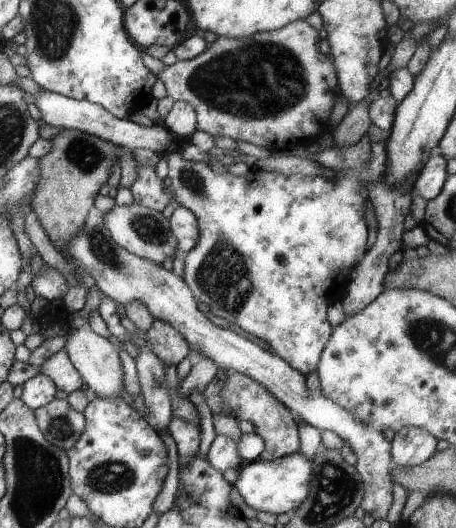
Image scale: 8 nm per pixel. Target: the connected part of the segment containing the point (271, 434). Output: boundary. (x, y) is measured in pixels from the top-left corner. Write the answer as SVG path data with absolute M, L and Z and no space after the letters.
M227 369L219 395L221 401L231 409L236 423L241 420L249 421L253 425L253 431L263 440L263 451L258 457L259 460L273 461L298 451L300 443L294 414L267 392L263 385L259 385L243 373Z

